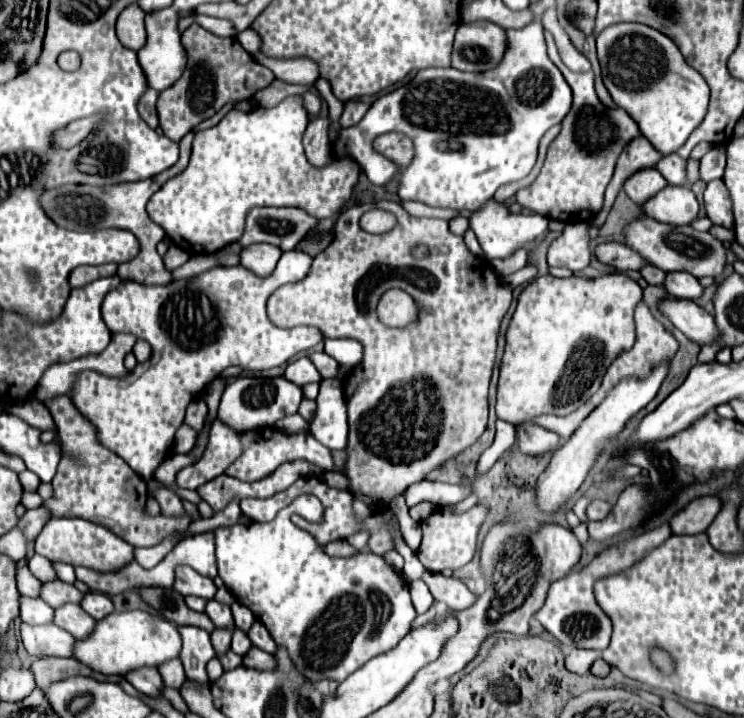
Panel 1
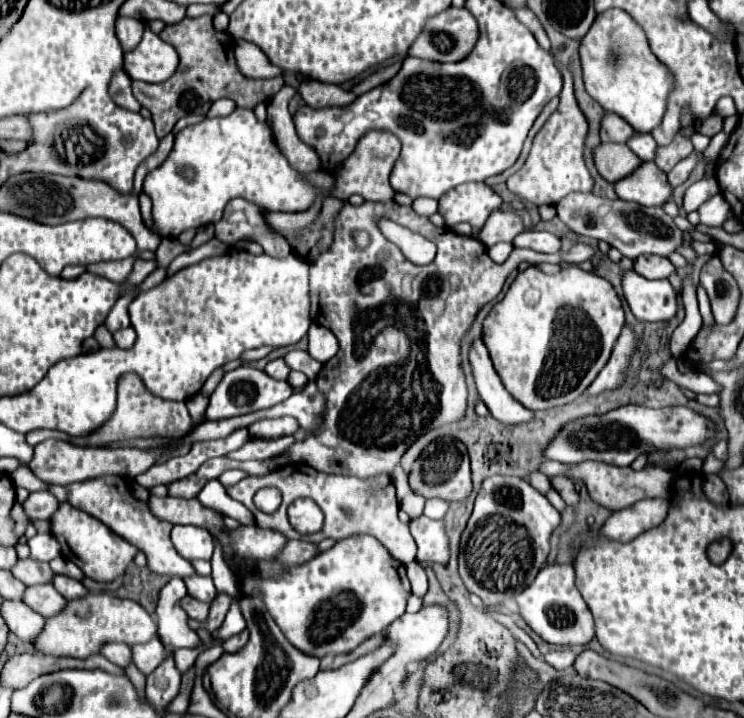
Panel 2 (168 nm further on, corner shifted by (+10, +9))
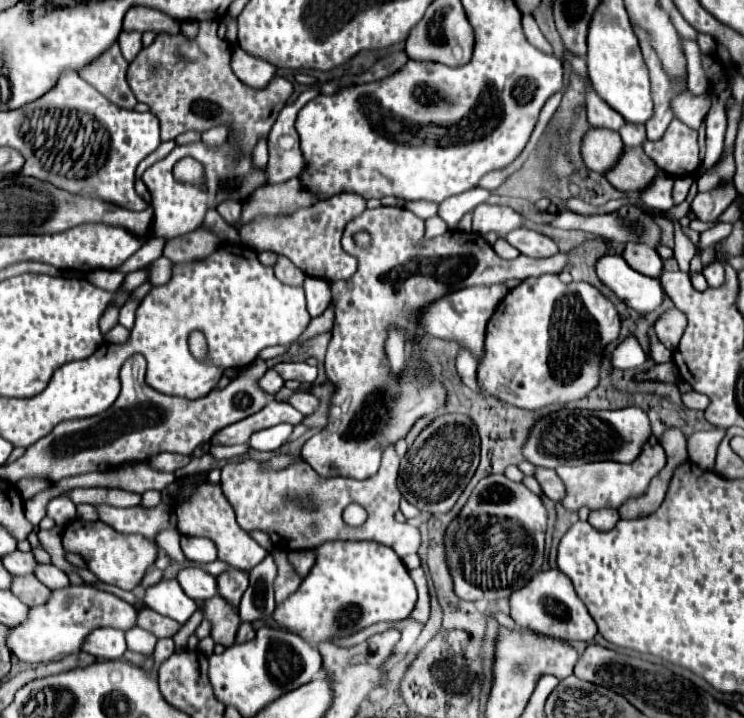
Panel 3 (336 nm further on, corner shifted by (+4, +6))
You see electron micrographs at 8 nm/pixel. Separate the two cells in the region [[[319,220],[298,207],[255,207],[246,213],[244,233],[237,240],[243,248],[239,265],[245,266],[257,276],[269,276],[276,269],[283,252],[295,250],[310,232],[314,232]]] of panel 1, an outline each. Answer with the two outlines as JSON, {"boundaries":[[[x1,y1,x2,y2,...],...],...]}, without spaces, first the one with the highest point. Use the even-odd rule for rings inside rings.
{"boundaries":[[[255,207,246,213,244,233,237,244,243,249,265,243,283,252,295,250,318,224,319,220,298,207]],[[256,243,240,251,239,265,245,266,257,276,269,276,276,269,283,251,271,244]]]}

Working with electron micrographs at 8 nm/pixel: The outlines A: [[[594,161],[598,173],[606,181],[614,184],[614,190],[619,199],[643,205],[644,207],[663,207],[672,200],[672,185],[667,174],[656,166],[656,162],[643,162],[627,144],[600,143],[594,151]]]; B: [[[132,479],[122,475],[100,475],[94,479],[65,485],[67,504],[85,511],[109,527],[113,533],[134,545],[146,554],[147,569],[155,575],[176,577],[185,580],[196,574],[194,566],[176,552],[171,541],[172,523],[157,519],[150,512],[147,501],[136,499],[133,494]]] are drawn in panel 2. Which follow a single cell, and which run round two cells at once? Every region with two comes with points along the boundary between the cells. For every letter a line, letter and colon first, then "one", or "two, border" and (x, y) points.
A: two, border (642, 161), (635, 170), (626, 177), (620, 178), (614, 184)
B: one

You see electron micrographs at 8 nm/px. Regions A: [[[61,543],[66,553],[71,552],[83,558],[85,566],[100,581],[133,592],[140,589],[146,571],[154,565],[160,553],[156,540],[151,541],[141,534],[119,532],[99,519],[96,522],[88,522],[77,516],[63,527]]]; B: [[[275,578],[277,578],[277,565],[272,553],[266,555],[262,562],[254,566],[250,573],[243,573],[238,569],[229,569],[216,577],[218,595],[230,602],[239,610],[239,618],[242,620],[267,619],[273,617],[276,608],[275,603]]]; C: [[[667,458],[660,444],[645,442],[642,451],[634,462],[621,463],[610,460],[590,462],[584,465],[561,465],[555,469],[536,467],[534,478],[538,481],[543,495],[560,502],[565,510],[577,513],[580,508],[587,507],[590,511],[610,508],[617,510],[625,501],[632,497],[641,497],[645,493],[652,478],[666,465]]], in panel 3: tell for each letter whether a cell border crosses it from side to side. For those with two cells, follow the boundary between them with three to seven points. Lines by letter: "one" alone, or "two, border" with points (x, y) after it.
A: one
B: two, border (249, 573), (248, 585), (243, 591), (238, 607)
C: two, border (555, 469), (554, 471), (565, 489), (560, 501)

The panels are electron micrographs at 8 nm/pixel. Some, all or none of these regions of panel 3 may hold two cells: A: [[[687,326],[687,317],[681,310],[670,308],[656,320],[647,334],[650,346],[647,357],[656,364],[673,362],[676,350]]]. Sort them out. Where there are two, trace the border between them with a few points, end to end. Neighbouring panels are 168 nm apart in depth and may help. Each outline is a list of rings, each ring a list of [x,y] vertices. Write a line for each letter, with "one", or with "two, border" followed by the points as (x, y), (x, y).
A: two, border (653, 326), (658, 340), (672, 351)

